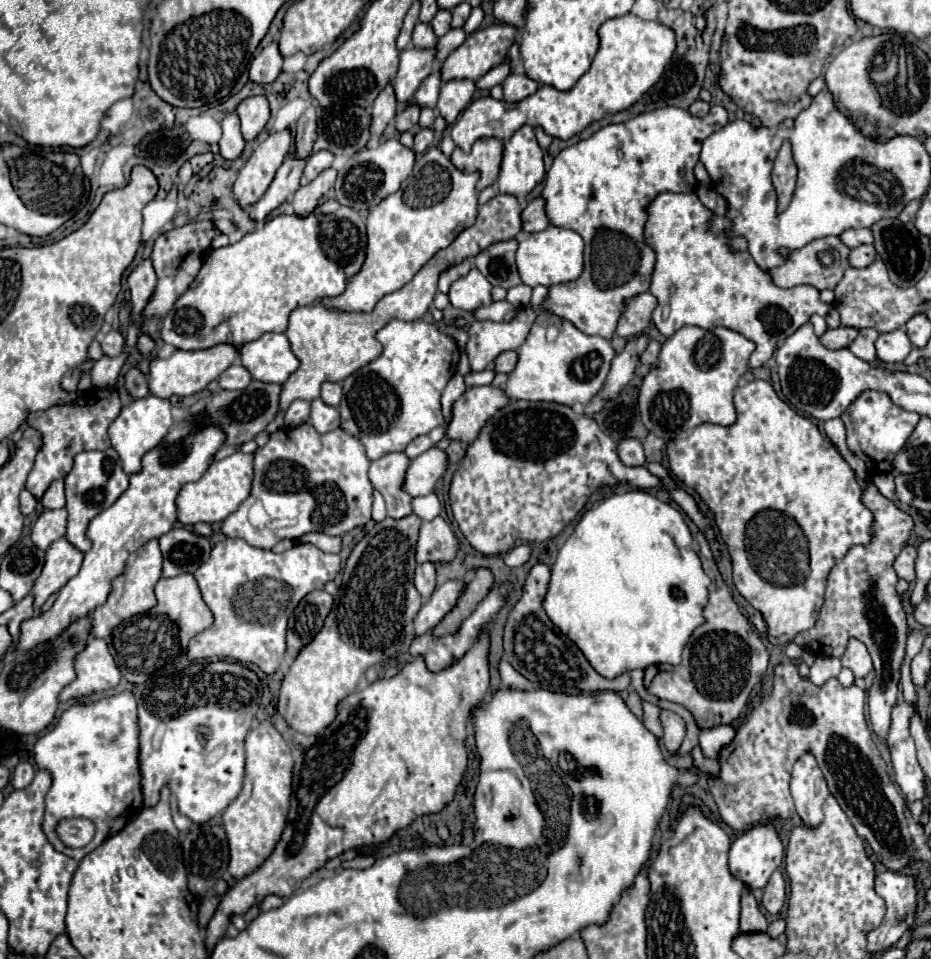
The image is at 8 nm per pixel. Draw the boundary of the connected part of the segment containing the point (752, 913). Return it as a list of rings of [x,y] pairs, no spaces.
[[[748,888],[742,890],[742,916],[740,916],[740,932],[766,932],[768,920],[760,912],[756,898]]]

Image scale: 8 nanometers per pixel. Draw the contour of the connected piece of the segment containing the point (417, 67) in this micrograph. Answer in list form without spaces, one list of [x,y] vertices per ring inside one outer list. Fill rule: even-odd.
[[[410,48],[400,54],[400,68],[394,78],[394,94],[398,104],[410,100],[410,96],[418,90],[420,82],[430,76],[434,70],[434,48],[418,50]]]

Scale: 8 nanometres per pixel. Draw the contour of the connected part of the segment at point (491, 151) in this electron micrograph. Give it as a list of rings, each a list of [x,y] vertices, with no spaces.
[[[480,138],[474,142],[472,152],[464,154],[460,148],[456,148],[450,156],[452,164],[462,170],[462,172],[480,172],[480,180],[476,184],[476,190],[484,190],[490,186],[500,172],[500,162],[502,162],[502,140],[498,138]]]

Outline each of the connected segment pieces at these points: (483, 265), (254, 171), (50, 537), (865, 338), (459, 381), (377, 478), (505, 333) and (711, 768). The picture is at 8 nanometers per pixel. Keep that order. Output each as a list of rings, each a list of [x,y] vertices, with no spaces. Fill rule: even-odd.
[[[516,240],[492,244],[490,248],[482,250],[474,258],[474,264],[492,286],[500,286],[506,290],[514,288],[514,286],[522,284],[518,270],[516,270],[516,262],[514,262],[516,248],[518,248]]]
[[[282,130],[270,134],[254,150],[252,158],[238,172],[238,180],[234,182],[232,188],[234,198],[242,208],[256,204],[264,196],[270,182],[274,180],[276,170],[280,168],[286,154],[290,152],[290,146],[292,146],[292,134],[290,130]]]
[[[64,508],[42,512],[32,528],[32,542],[40,550],[46,550],[52,542],[56,542],[56,538],[62,538],[66,534],[66,518],[68,512]]]
[[[864,328],[858,332],[858,338],[850,344],[852,354],[856,354],[860,360],[872,362],[876,358],[876,350],[874,350],[874,342],[878,338],[878,332],[874,328]]]
[[[454,374],[452,380],[448,382],[448,386],[444,388],[442,400],[440,400],[442,408],[448,408],[448,416],[450,416],[450,418],[452,418],[452,406],[454,406],[454,402],[456,402],[464,392],[466,392],[464,376],[462,376],[462,374]]]
[[[392,452],[374,460],[368,470],[370,482],[384,496],[390,518],[404,518],[412,514],[412,496],[404,494],[408,462],[410,458],[404,452]]]
[[[520,308],[512,322],[474,322],[468,328],[470,340],[466,344],[466,354],[472,372],[482,372],[500,352],[518,350],[530,332],[530,326],[538,310]]]
[[[696,746],[696,748],[692,750],[692,756],[694,756],[694,764],[696,764],[704,774],[718,774],[718,772],[720,772],[720,762],[718,762],[718,760],[706,760],[706,758],[702,756],[700,746]]]

